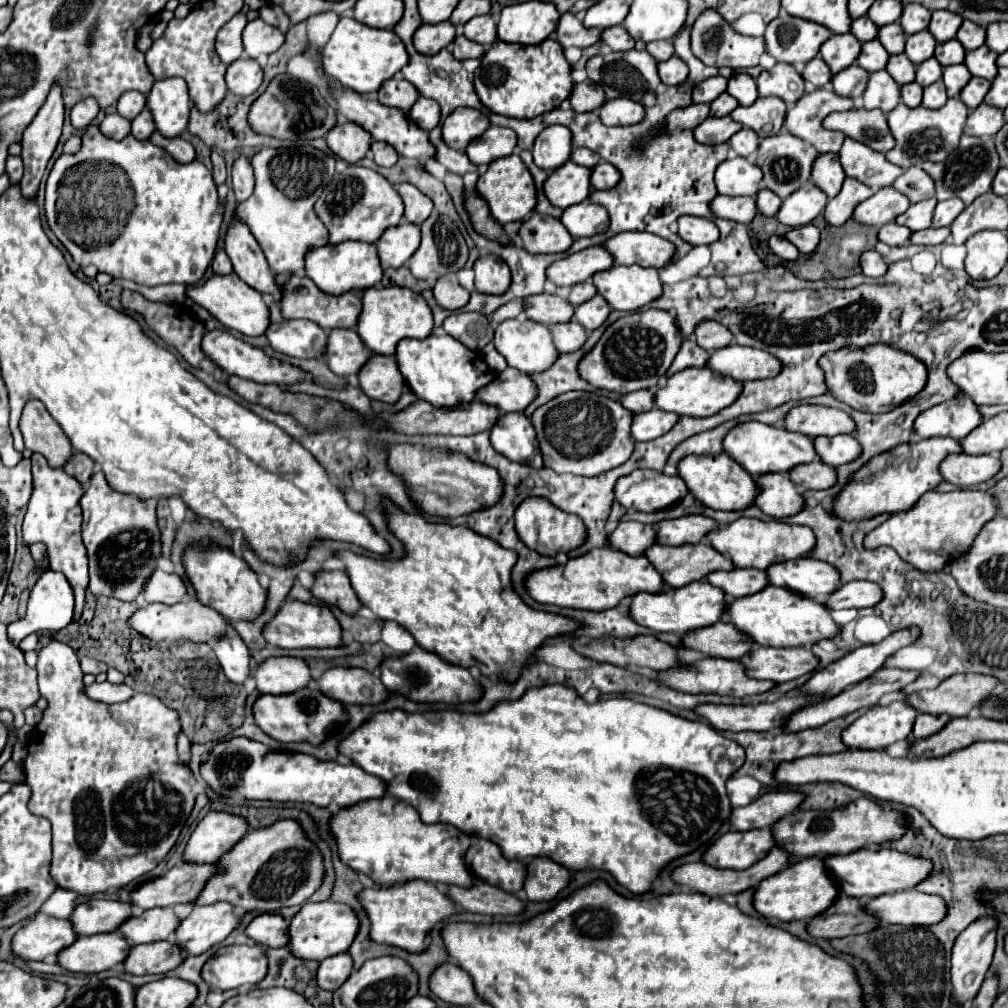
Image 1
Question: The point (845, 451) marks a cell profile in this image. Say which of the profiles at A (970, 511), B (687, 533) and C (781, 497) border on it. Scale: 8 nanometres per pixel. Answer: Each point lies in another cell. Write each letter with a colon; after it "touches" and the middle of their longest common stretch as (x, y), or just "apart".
A: apart
B: apart
C: apart

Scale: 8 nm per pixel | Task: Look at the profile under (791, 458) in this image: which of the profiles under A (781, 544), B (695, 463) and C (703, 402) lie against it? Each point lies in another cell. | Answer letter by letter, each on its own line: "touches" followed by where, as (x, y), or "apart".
A: apart
B: touches (739, 464)
C: apart

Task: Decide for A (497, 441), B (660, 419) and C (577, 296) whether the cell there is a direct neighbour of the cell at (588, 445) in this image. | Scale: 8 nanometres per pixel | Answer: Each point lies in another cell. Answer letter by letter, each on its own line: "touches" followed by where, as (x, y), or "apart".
A: touches (537, 441)
B: touches (629, 429)
C: apart

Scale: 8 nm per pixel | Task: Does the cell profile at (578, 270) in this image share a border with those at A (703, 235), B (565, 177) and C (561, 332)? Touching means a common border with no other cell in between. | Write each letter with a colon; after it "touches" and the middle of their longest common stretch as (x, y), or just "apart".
A: apart
B: apart
C: apart

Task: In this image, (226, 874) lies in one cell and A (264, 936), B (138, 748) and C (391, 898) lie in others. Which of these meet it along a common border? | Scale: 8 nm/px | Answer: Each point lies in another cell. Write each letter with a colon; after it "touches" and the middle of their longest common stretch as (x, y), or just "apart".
A: touches (268, 911)
B: apart
C: apart

